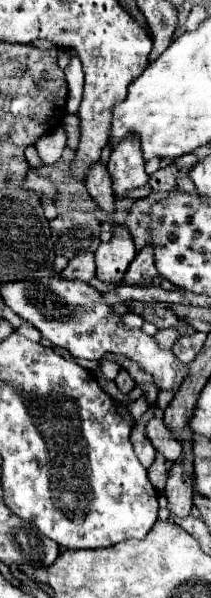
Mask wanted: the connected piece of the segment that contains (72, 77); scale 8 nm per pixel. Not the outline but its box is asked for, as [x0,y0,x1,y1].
[64,57,84,113]

